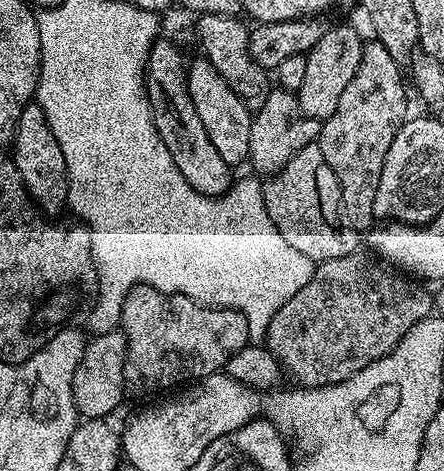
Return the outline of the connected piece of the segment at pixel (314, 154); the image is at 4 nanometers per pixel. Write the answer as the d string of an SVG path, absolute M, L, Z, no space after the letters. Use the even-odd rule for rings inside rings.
M318 143L297 150L282 170L268 180L271 181L263 184L265 210L289 246L301 250L305 258L316 262L345 258L360 251L360 233L343 220L339 208L339 183L333 170L329 170L329 162L325 162L325 154L321 154Z

